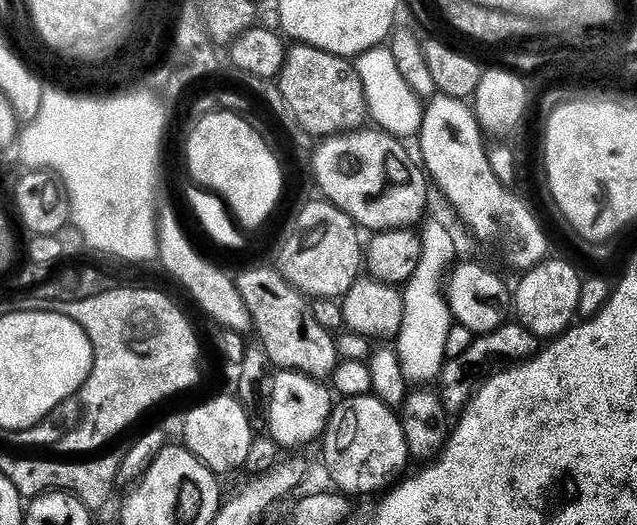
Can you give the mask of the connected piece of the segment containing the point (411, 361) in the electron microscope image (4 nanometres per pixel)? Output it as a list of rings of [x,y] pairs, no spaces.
[[[427,221],[423,222],[422,259],[418,263],[418,271],[414,271],[402,289],[404,314],[399,332],[404,334],[404,341],[397,337],[394,341],[395,349],[400,354],[402,371],[408,369],[408,373],[412,373],[412,383],[432,383],[428,381],[435,382],[441,376],[446,362],[446,338],[454,324],[442,282],[457,260],[456,241],[442,222]]]

